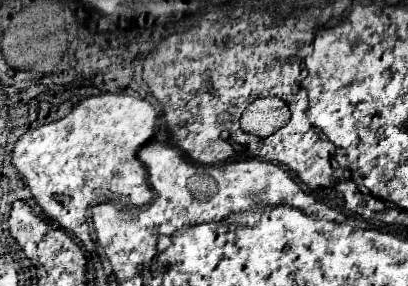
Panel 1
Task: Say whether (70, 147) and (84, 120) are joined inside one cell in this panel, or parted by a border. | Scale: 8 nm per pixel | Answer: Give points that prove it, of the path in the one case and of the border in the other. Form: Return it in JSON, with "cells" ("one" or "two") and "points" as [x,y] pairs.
{"cells":"one","points":[[80,134]]}

